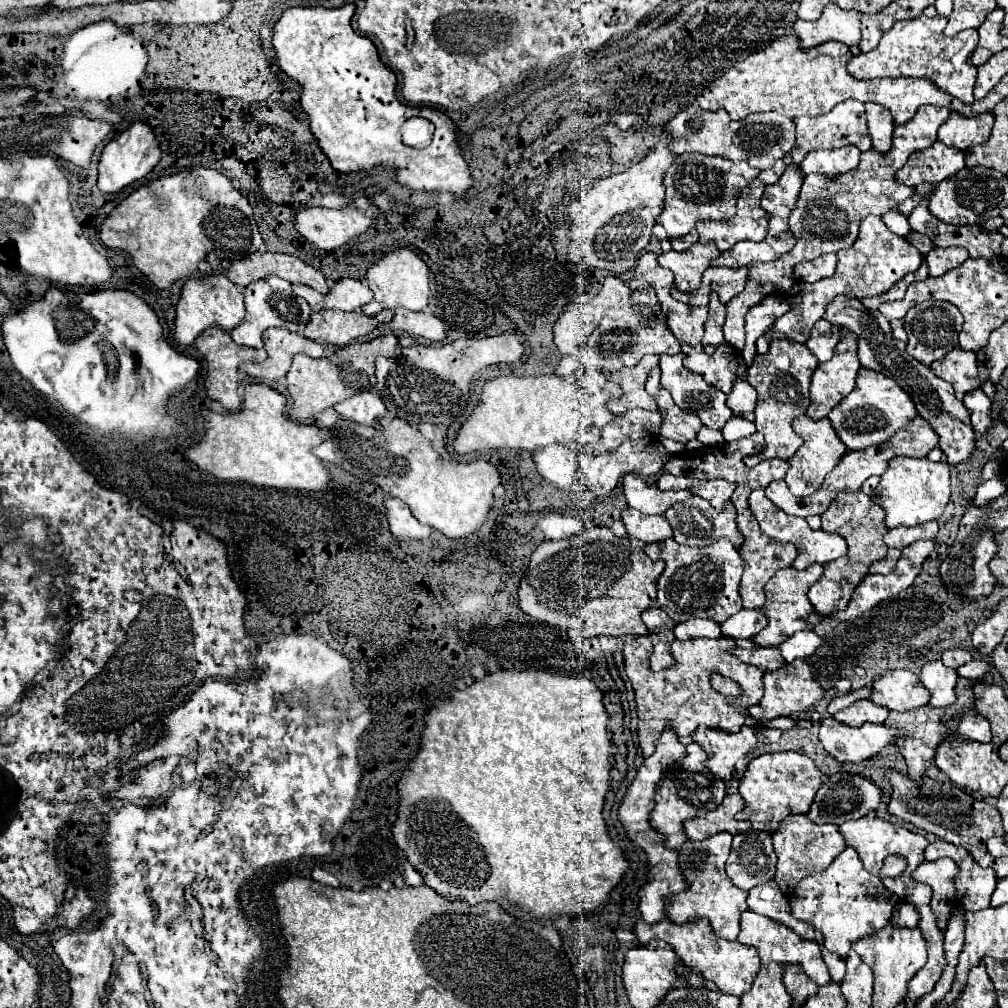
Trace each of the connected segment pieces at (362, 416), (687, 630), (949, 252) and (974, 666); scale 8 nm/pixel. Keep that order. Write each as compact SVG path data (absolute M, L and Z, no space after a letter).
M358 392L354 396L350 396L350 400L344 400L340 404L334 406L334 410L348 420L360 422L360 424L368 424L378 428L378 420L386 414L386 406L380 400L378 394L374 392Z
M690 618L682 624L676 624L674 636L676 636L676 640L694 640L694 638L702 638L702 636L720 638L722 632L720 632L720 626L710 619Z
M934 248L926 260L930 266L930 276L942 276L950 268L958 268L968 258L966 248Z
M972 660L972 662L964 664L962 668L958 668L958 676L970 678L970 680L982 680L982 676L986 676L988 670L990 670L990 666L984 660Z

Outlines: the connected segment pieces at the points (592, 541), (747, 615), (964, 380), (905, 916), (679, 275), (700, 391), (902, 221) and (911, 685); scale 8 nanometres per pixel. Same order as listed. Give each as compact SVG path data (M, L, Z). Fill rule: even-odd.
M608 526L582 528L578 534L562 540L546 540L538 544L532 552L530 566L518 588L518 606L526 614L534 616L540 622L554 624L562 630L576 630L580 636L644 636L648 634L646 626L640 620L640 614L656 600L654 582L662 574L664 564L650 560L644 550L630 546L628 538L618 538Z
M740 610L732 618L724 620L722 632L730 638L752 638L766 624L764 614L760 610Z
M954 348L940 360L932 362L930 370L954 386L958 400L962 400L970 390L978 388L978 366L974 352Z
M902 902L902 904L898 904L898 906L896 906L894 916L892 916L892 922L894 922L894 924L898 924L898 926L914 928L914 926L916 926L916 918L918 918L916 914L918 914L918 912L914 910L914 906L910 906L910 904Z
M708 242L708 244L692 244L688 250L684 252L666 252L666 254L660 254L658 256L658 264L662 268L670 268L674 272L674 278L676 278L676 288L680 292L694 292L700 288L700 278L702 278L702 272L710 266L710 262L714 258L720 256L720 250Z
M662 354L662 356L660 356L660 370L662 370L662 378L660 378L662 388L670 390L674 402L676 402L682 410L686 410L686 412L690 412L690 414L696 414L696 416L702 420L704 426L714 428L714 430L722 430L724 424L734 416L734 412L726 406L726 396L724 396L720 390L716 390L714 386L706 384L706 380L704 380L700 374L688 370L688 368L682 364L680 354L676 354L676 356Z
M890 210L890 212L886 212L884 216L882 216L882 222L894 232L894 234L898 234L898 236L902 236L902 238L906 238L908 234L910 234L910 224L908 224L908 218L906 216L902 216L900 212L896 212L896 210Z
M910 670L886 672L872 684L870 700L888 710L906 712L930 702L930 692L922 686L920 678Z

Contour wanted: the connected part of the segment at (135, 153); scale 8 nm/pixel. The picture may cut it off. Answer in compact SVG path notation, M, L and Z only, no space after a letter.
M134 122L128 128L128 140L124 144L120 144L114 138L102 150L100 164L98 164L98 172L100 172L98 188L100 188L100 192L114 194L114 192L122 190L124 186L144 178L160 162L160 156L162 156L162 152L160 152L160 146L158 146L158 140L156 140L156 134L152 132L152 128L144 122Z

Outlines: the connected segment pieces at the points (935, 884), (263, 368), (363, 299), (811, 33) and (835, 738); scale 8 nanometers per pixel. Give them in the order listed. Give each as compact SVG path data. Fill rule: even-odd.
M940 858L936 862L922 862L914 872L912 880L928 884L932 888L932 900L930 908L936 912L938 928L942 932L946 930L946 924L950 920L950 912L956 908L952 900L956 900L956 888L954 888L954 876L958 872L958 866L950 858Z
M268 328L262 336L264 340L264 350L268 352L268 358L264 362L244 362L240 370L246 374L260 378L260 380L280 380L286 376L292 356L294 354L308 354L312 358L322 358L324 356L324 346L304 338L300 334L282 330L282 328Z
M352 278L336 280L328 294L320 294L304 284L292 284L292 290L294 294L302 296L312 310L360 312L360 308L374 298L364 280L352 280Z
M828 4L816 22L796 20L794 34L800 40L800 48L812 48L828 40L856 46L860 42L860 14Z
M830 716L820 724L820 742L838 762L862 762L876 756L886 744L894 742L898 730L884 724L864 724L850 728Z

